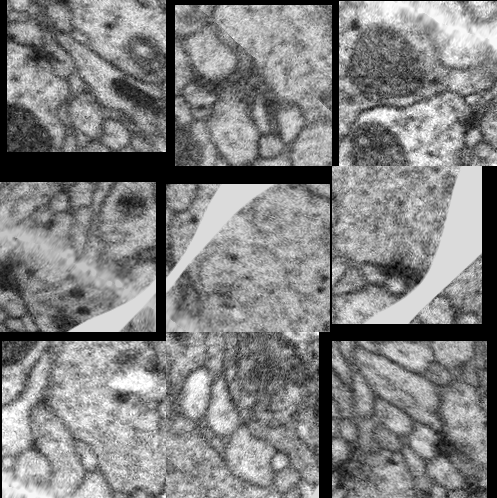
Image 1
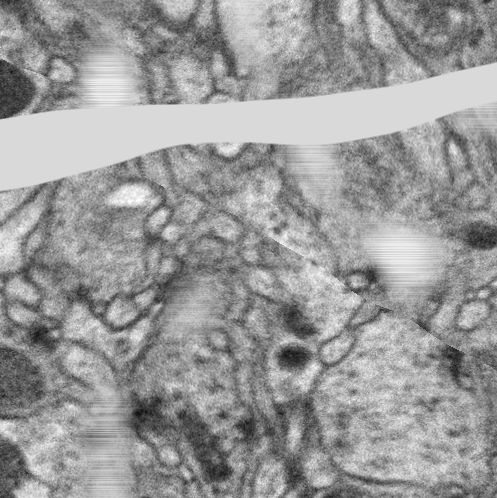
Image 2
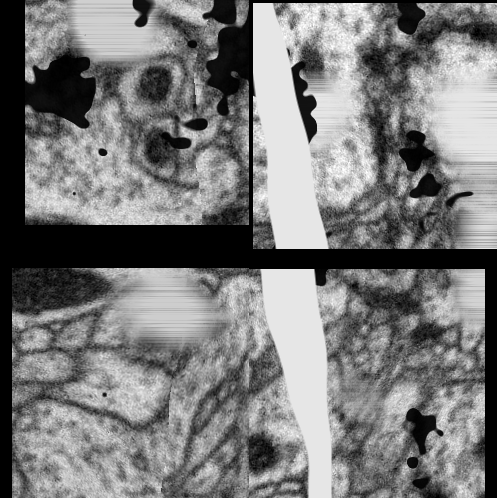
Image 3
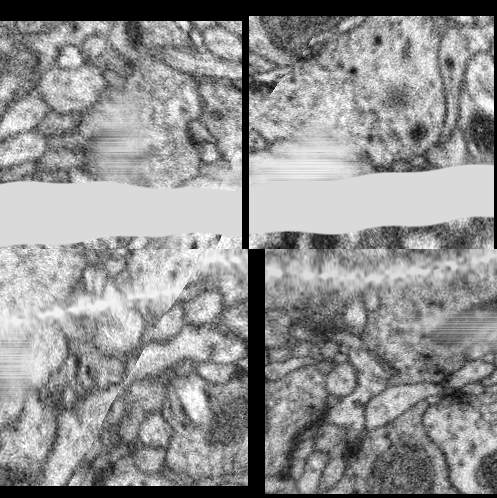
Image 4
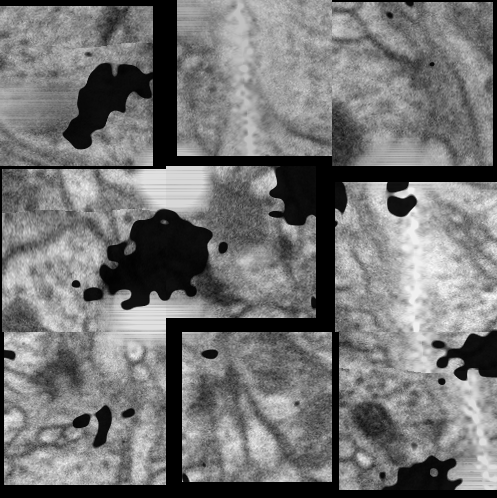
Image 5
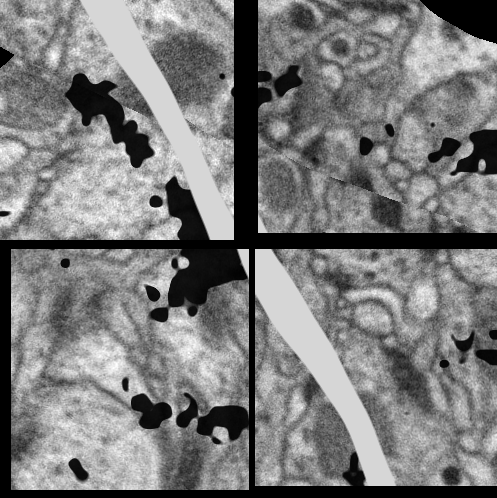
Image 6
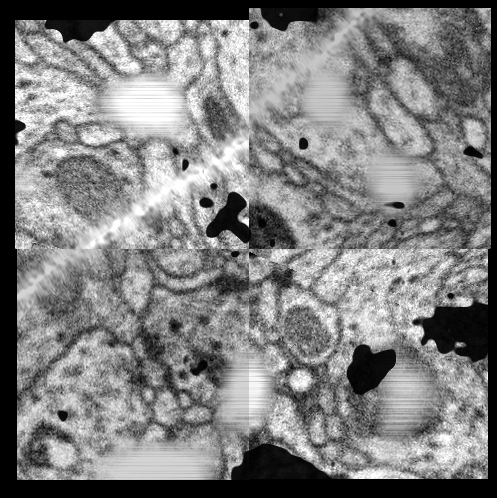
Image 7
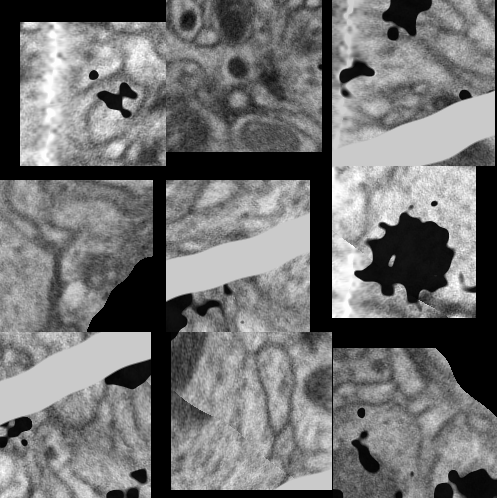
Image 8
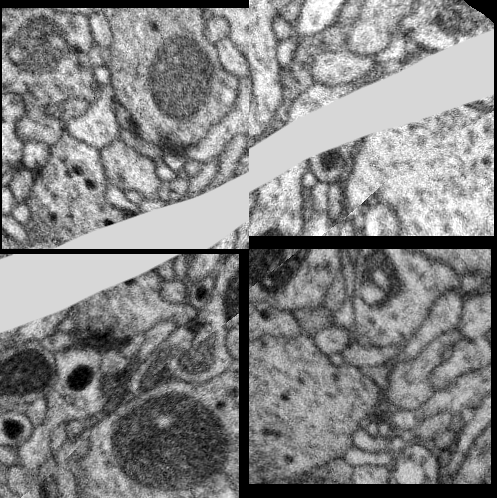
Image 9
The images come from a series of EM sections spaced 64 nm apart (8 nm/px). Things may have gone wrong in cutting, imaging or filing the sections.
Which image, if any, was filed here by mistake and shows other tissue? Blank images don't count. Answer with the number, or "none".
3

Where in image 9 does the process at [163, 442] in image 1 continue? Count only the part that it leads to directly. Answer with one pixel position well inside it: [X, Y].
[165, 71]

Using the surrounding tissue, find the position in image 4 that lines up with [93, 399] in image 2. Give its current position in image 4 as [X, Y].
[424, 400]

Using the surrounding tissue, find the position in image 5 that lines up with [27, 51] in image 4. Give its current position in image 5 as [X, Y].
[324, 451]

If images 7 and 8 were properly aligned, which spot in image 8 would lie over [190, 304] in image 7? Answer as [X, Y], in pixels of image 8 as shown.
[71, 86]

